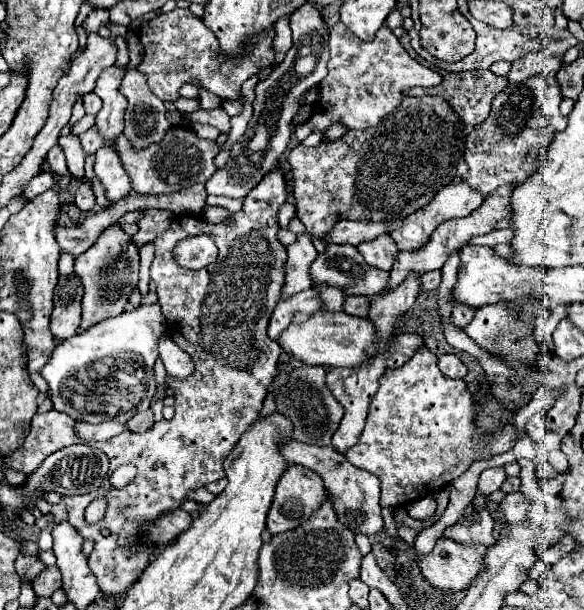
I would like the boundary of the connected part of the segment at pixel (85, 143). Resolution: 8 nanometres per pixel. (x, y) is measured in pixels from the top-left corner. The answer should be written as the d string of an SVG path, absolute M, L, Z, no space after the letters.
M93 126L91 130L87 130L85 134L81 134L81 136L79 136L79 140L81 140L81 148L83 148L85 156L95 154L95 152L97 152L97 148L99 148L99 146L103 146L103 140L101 140L101 136L97 134L97 128L95 128L95 126Z

